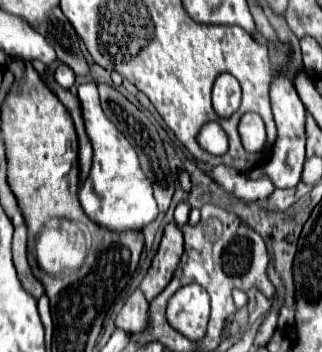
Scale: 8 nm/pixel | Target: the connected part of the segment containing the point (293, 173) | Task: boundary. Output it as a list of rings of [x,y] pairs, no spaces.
[[[283,71],[273,75],[269,95],[271,95],[271,109],[273,109],[273,117],[275,117],[275,125],[277,125],[277,141],[275,141],[267,161],[253,167],[249,171],[249,177],[261,179],[261,175],[265,175],[265,177],[269,177],[269,181],[275,187],[287,189],[287,187],[295,187],[301,181],[301,173],[303,173],[303,163],[305,163],[305,105],[301,103],[293,81]]]

